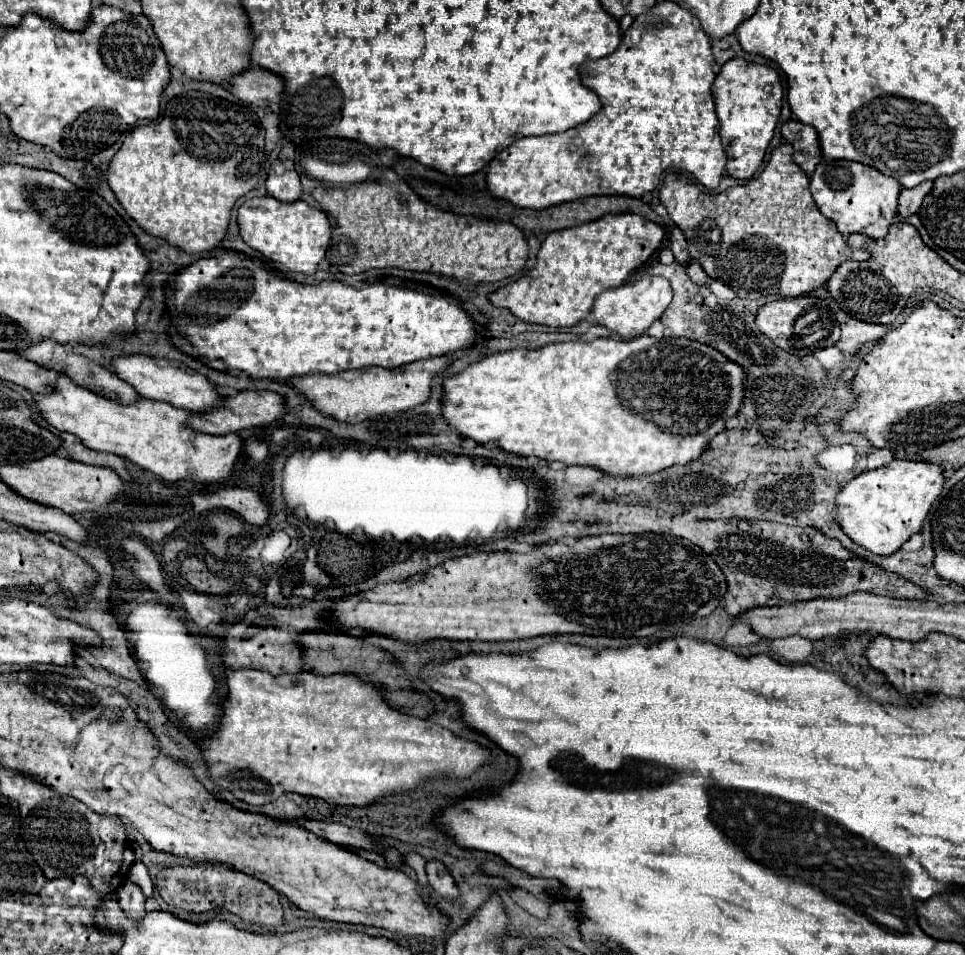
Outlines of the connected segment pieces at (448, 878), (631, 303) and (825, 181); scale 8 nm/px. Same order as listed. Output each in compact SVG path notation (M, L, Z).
M437 860L433 862L427 862L427 876L429 876L429 886L441 896L445 898L447 902L455 902L459 900L459 890L455 886L455 880L453 876L445 870L445 866Z
M649 276L635 284L623 284L619 288L599 294L595 298L591 314L599 326L605 326L611 334L617 334L615 338L633 340L637 336L643 336L649 330L649 326L663 316L663 312L671 304L671 296L673 296L671 284L665 278Z
M821 160L811 178L811 194L821 214L831 220L843 236L865 234L869 238L885 238L897 216L897 198L901 186L891 176L877 172L859 162Z

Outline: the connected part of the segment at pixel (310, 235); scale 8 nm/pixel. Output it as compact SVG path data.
M271 196L251 198L239 206L237 222L239 222L239 234L247 246L261 252L265 258L273 262L281 262L291 272L301 274L315 274L317 264L325 256L331 236L331 224L327 216L321 210L311 208L303 200L283 204Z

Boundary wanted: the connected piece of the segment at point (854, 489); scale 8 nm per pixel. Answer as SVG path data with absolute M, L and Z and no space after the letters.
M893 460L889 466L855 476L841 488L835 520L855 544L873 554L889 556L921 530L931 504L941 494L943 482L943 470L937 464Z

